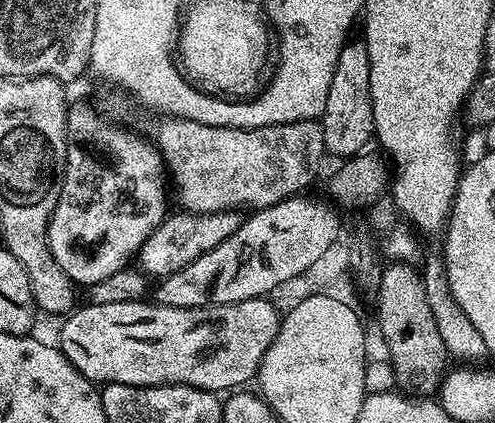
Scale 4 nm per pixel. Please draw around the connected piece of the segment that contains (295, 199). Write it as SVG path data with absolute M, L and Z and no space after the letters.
M302 195L292 196L268 208L260 208L250 213L251 217L244 219L239 228L221 246L213 246L201 258L189 262L172 276L162 277L158 281L154 299L165 306L178 308L206 308L209 304L236 304L242 300L257 300L268 295L273 286L286 282L289 278L301 275L308 270L317 258L321 257L335 240L340 239L339 220L323 204L313 200L303 200Z

